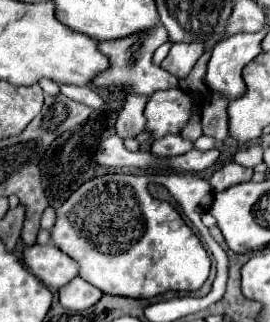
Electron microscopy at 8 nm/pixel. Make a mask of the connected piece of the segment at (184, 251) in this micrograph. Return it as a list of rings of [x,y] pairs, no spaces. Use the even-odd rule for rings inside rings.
[[[109,173],[109,175],[103,175],[103,177],[93,177],[91,181],[83,183],[77,191],[73,191],[71,197],[57,209],[57,223],[55,223],[53,231],[51,231],[53,243],[63,253],[67,253],[69,257],[73,257],[79,263],[79,275],[87,283],[99,287],[103,293],[121,295],[121,297],[139,297],[139,299],[157,297],[157,295],[163,295],[167,291],[183,291],[183,293],[189,293],[189,291],[197,291],[207,281],[207,277],[209,277],[211,261],[209,261],[207,251],[203,249],[203,245],[197,239],[197,235],[191,231],[191,227],[187,227],[187,223],[183,221],[183,217],[179,215],[179,211],[169,201],[161,201],[161,199],[155,199],[155,197],[149,195],[149,191],[145,187],[147,187],[147,183],[151,183],[151,177],[159,177],[159,175],[153,175],[153,173],[145,173],[145,175],[117,175],[117,173]]]

